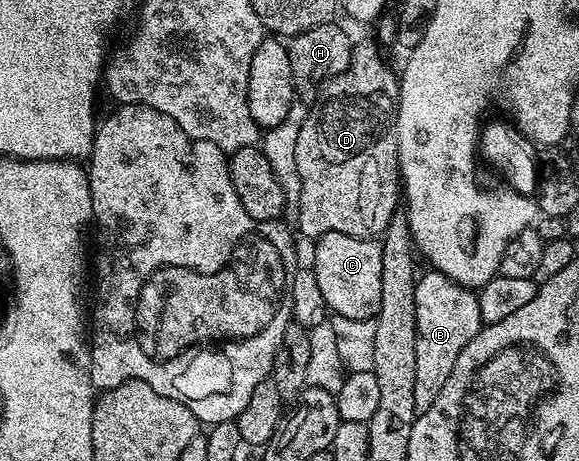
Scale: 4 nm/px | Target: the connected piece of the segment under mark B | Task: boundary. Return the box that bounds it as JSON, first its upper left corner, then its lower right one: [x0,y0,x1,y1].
[413,271,483,410]

